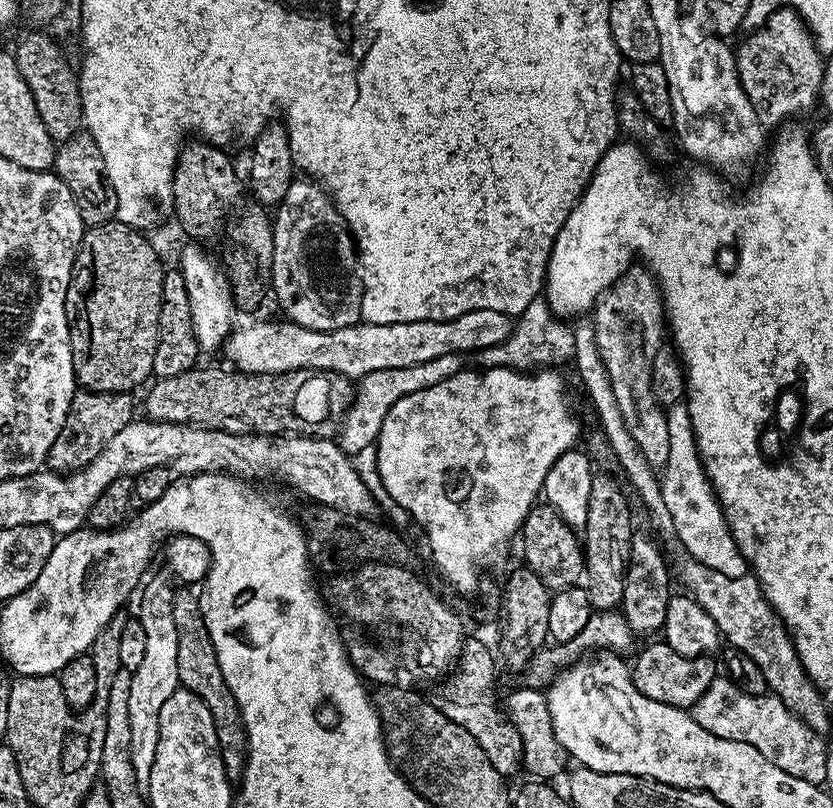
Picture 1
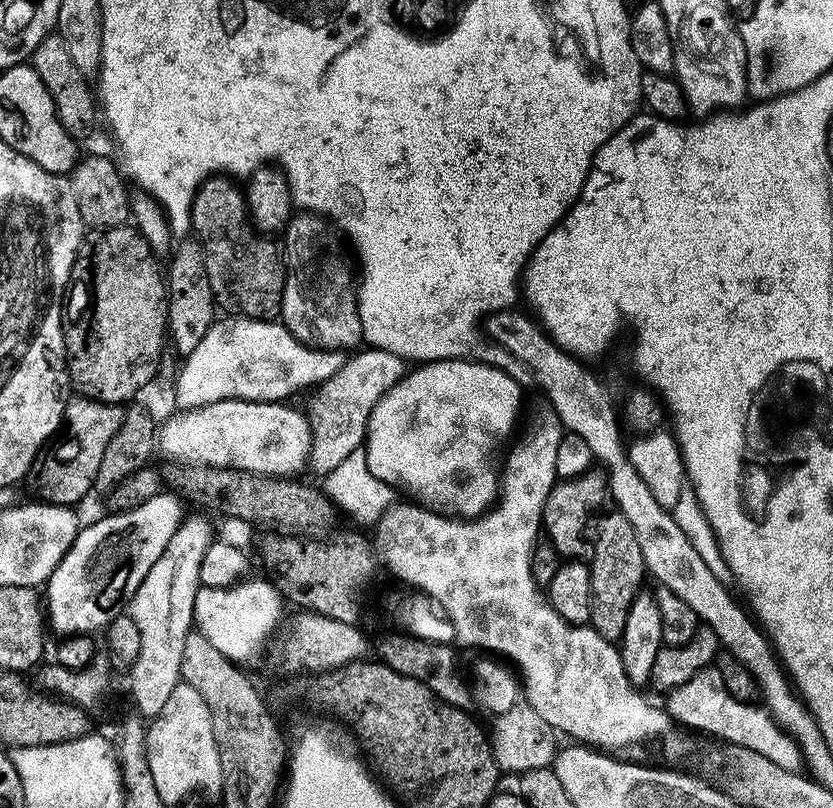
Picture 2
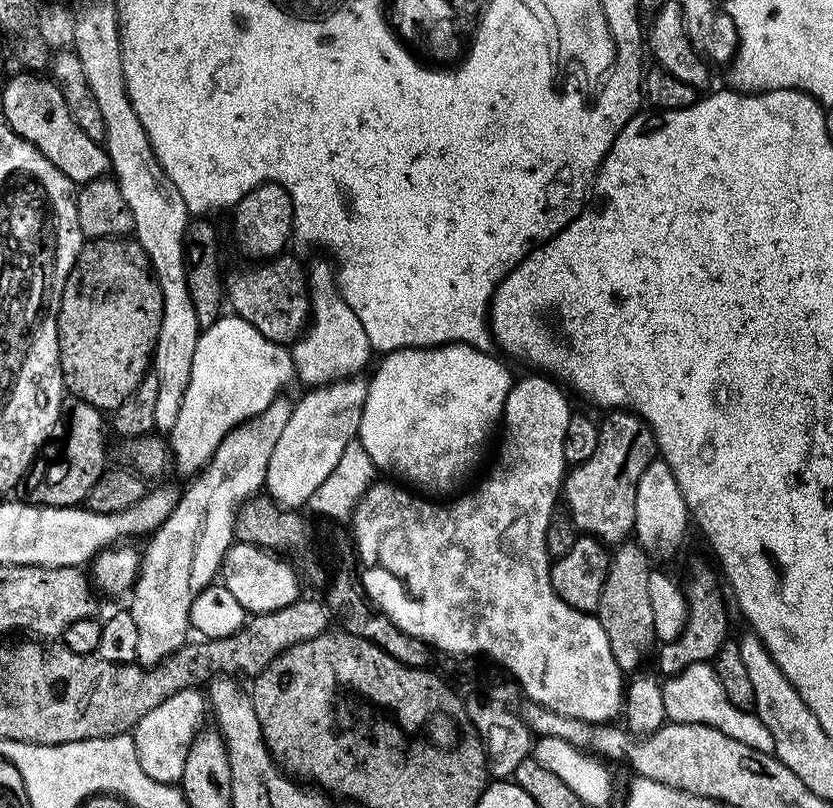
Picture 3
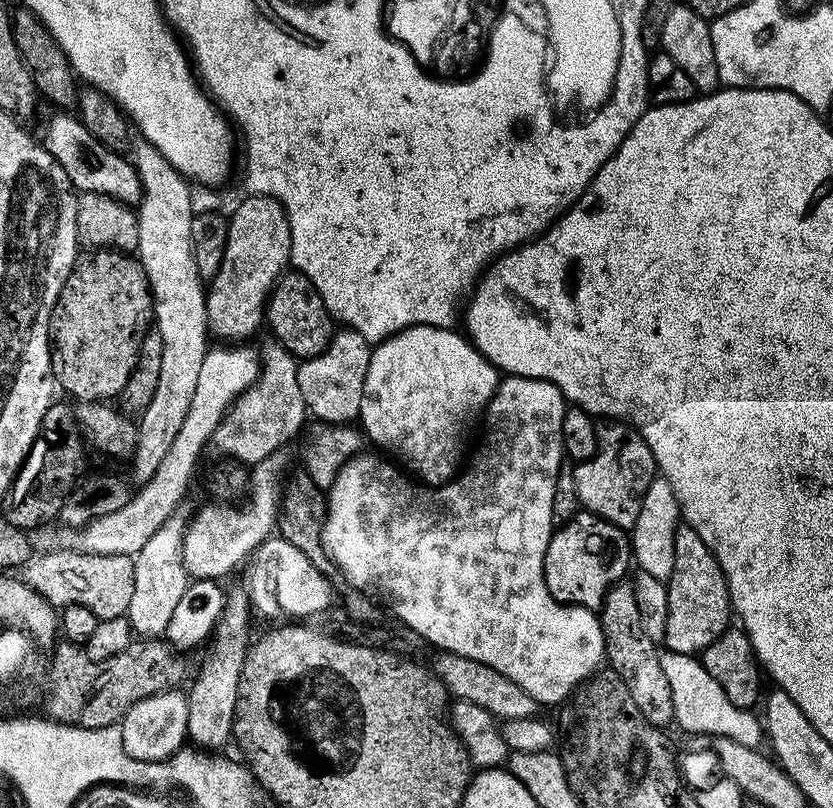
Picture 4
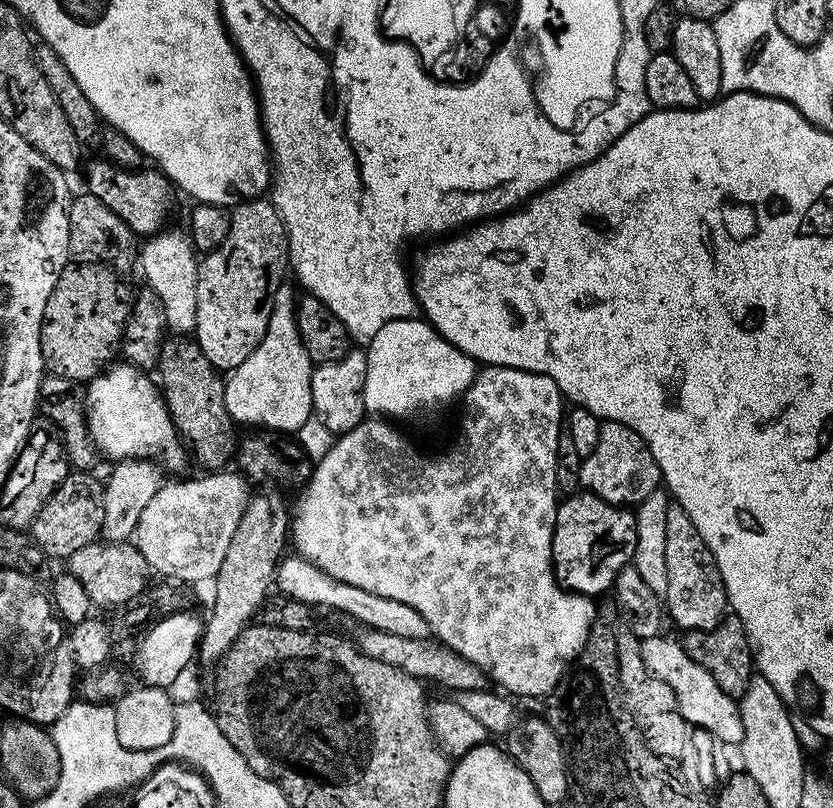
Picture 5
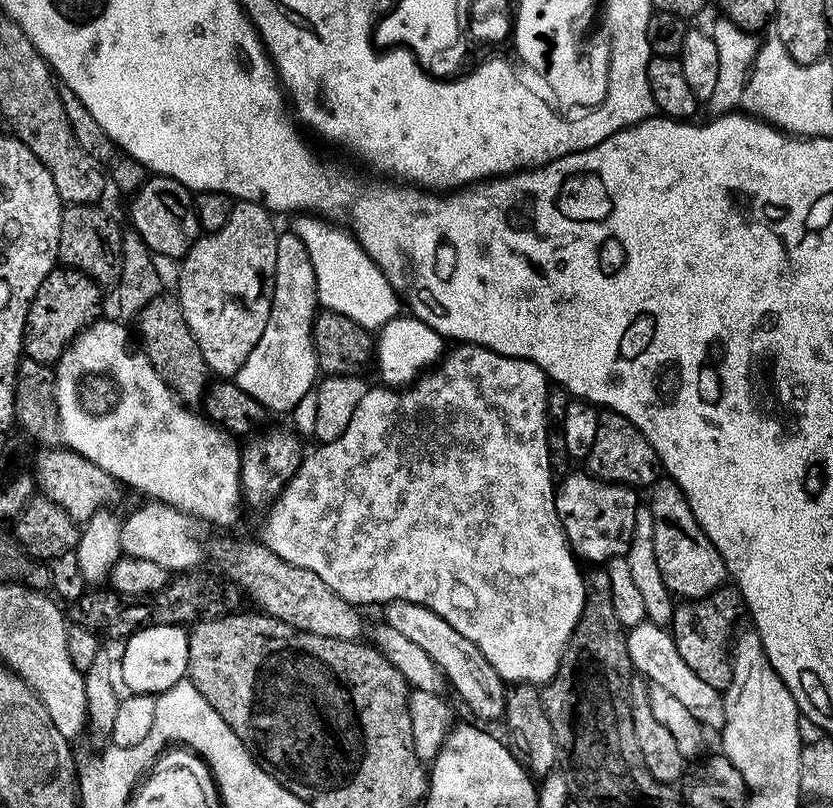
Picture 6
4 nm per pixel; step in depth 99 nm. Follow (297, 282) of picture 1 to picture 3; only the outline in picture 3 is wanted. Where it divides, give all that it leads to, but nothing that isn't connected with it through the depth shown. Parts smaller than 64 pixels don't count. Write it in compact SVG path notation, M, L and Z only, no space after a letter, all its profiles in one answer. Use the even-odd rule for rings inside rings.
M316 260L312 265L307 265L310 319L300 339L290 348L295 379L308 384L304 386L309 389L361 375L368 359L374 356L370 338L366 338L366 326L362 326L362 322L358 322L358 314L346 306L340 287L336 285L336 268L329 264L324 260Z

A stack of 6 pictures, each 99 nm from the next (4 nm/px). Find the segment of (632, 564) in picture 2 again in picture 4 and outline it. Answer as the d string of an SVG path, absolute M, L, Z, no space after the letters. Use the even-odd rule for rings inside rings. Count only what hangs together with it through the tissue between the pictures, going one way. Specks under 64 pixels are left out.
M621 582L608 591L604 604L598 610L602 634L604 635L604 655L606 664L611 671L622 678L628 687L628 696L634 703L635 711L639 712L649 724L672 724L672 691L670 682L666 682L666 674L660 661L662 652L657 641L651 640L642 630L642 614L638 614L638 598L634 598L631 583Z

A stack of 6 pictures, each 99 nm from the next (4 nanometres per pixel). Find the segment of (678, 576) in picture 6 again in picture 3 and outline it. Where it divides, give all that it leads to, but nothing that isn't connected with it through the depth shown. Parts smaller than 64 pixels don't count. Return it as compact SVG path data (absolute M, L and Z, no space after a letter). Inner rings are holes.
M696 560L692 564L692 573L688 576L688 584L686 583L688 597L686 626L682 630L682 634L678 638L674 638L674 642L659 645L660 653L656 656L656 664L660 667L658 672L661 677L676 676L682 670L686 670L686 666L715 661L722 646L729 643L728 612L724 609L723 602L720 601L722 580L717 569L711 563L709 564L704 560Z

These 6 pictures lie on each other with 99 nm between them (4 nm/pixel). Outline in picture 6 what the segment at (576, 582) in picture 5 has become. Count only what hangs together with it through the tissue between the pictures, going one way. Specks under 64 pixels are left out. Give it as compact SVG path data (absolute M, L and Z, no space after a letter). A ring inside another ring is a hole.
M584 470L569 471L561 480L564 481L561 484L559 481L556 488L556 509L568 539L568 547L581 561L589 560L587 563L592 566L604 566L616 556L624 556L631 545L631 536L634 534L635 512L638 505L638 499L632 493L635 491L629 485L611 484L609 480L600 480Z

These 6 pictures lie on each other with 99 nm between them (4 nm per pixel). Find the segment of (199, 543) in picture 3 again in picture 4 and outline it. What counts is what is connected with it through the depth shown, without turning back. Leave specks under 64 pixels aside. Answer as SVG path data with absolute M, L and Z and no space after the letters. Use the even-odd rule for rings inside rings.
M283 350L275 351L263 353L263 375L237 398L224 416L224 421L216 427L214 448L216 444L218 451L225 452L225 457L247 466L254 466L270 454L281 451L287 440L292 440L299 434L300 427L306 421L302 390L298 390L295 371L289 370L285 376L280 376L288 367L293 367L293 357ZM174 514L166 521L142 546L134 559L134 590L130 597L127 617L132 623L132 631L140 638L160 638L167 633L168 623L182 594L190 587L188 569L184 567L184 533L186 531L185 517Z

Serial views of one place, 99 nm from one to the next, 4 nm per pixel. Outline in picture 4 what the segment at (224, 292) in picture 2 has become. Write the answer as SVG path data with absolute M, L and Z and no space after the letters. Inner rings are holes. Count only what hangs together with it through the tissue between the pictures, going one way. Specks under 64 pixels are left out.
M285 271L272 287L272 295L266 305L266 324L272 327L276 340L281 349L297 361L309 360L326 350L332 341L334 318L326 310L318 290L301 272Z

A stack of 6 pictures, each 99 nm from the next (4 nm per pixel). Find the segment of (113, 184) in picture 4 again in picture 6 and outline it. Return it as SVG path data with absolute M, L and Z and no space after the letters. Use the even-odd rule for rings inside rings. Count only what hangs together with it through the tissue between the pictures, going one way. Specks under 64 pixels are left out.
M149 175L144 185L130 196L130 202L128 216L132 219L131 231L138 233L142 242L146 242L148 249L157 257L169 256L173 262L179 262L202 235L193 189L174 178Z

